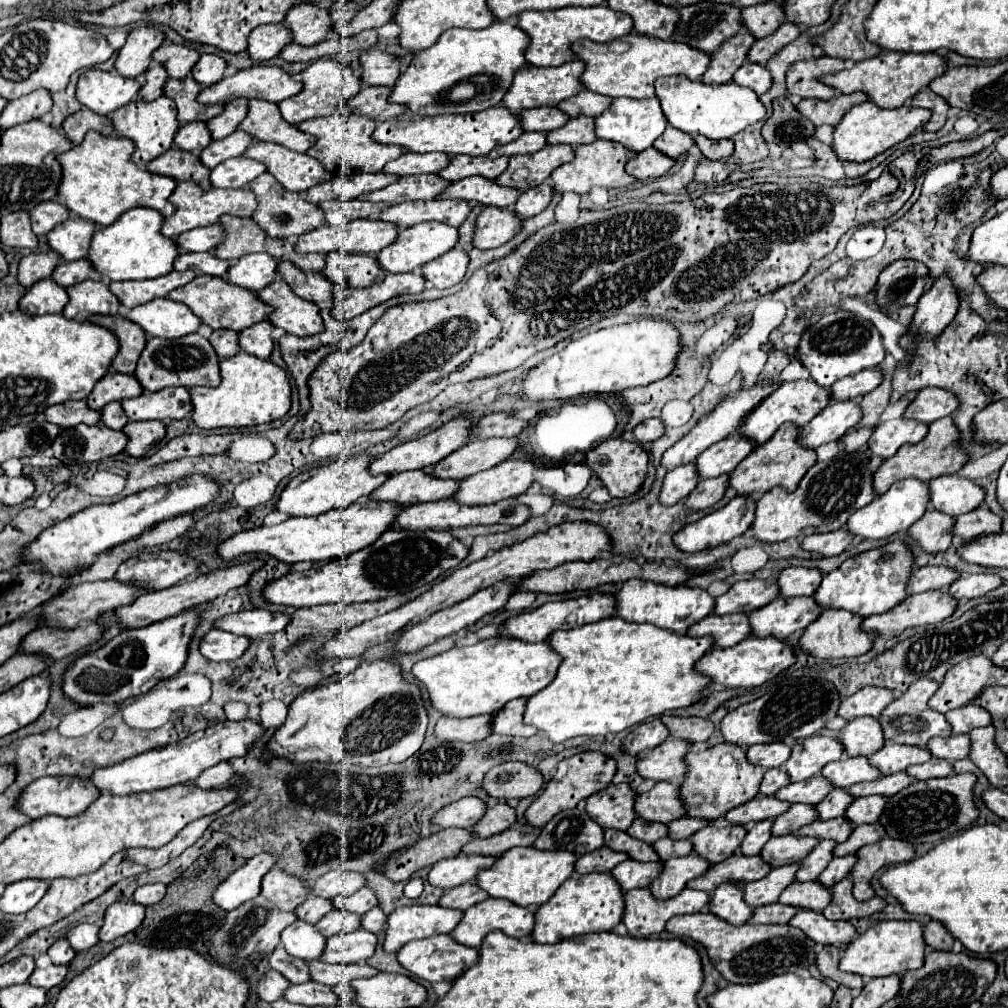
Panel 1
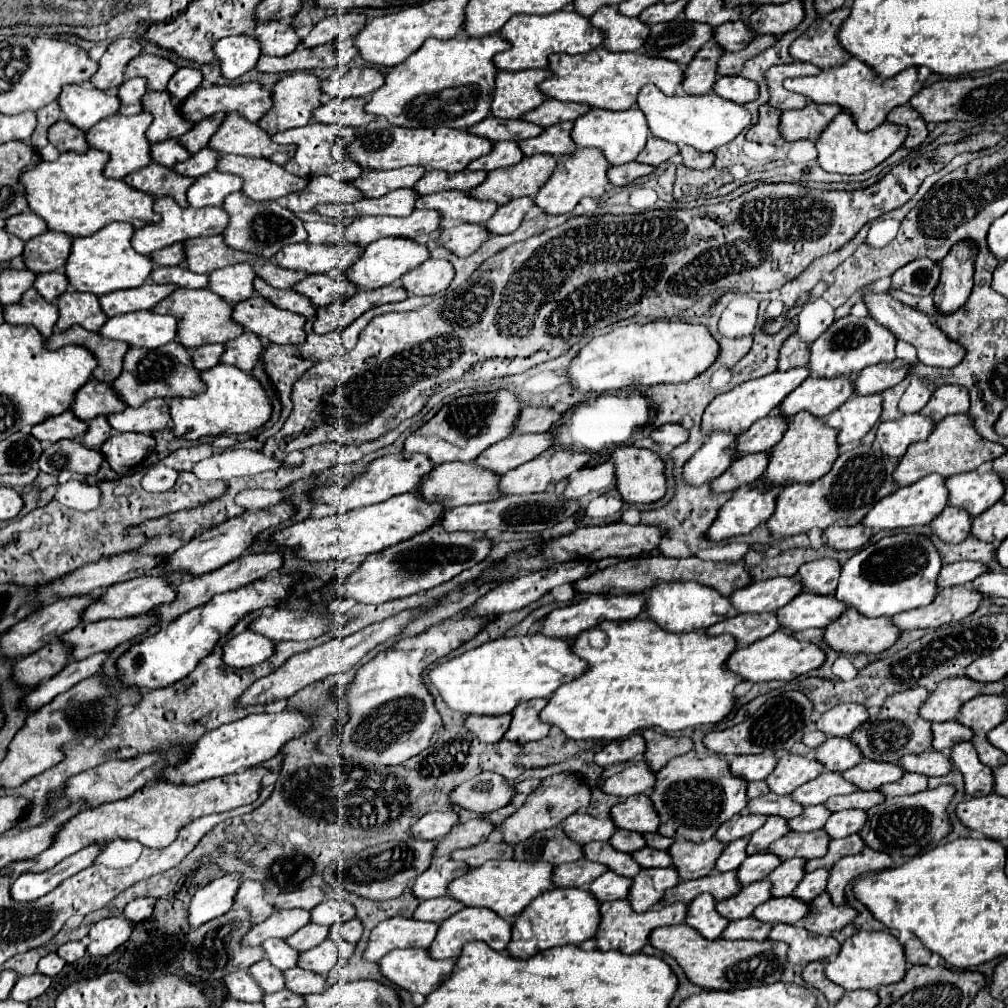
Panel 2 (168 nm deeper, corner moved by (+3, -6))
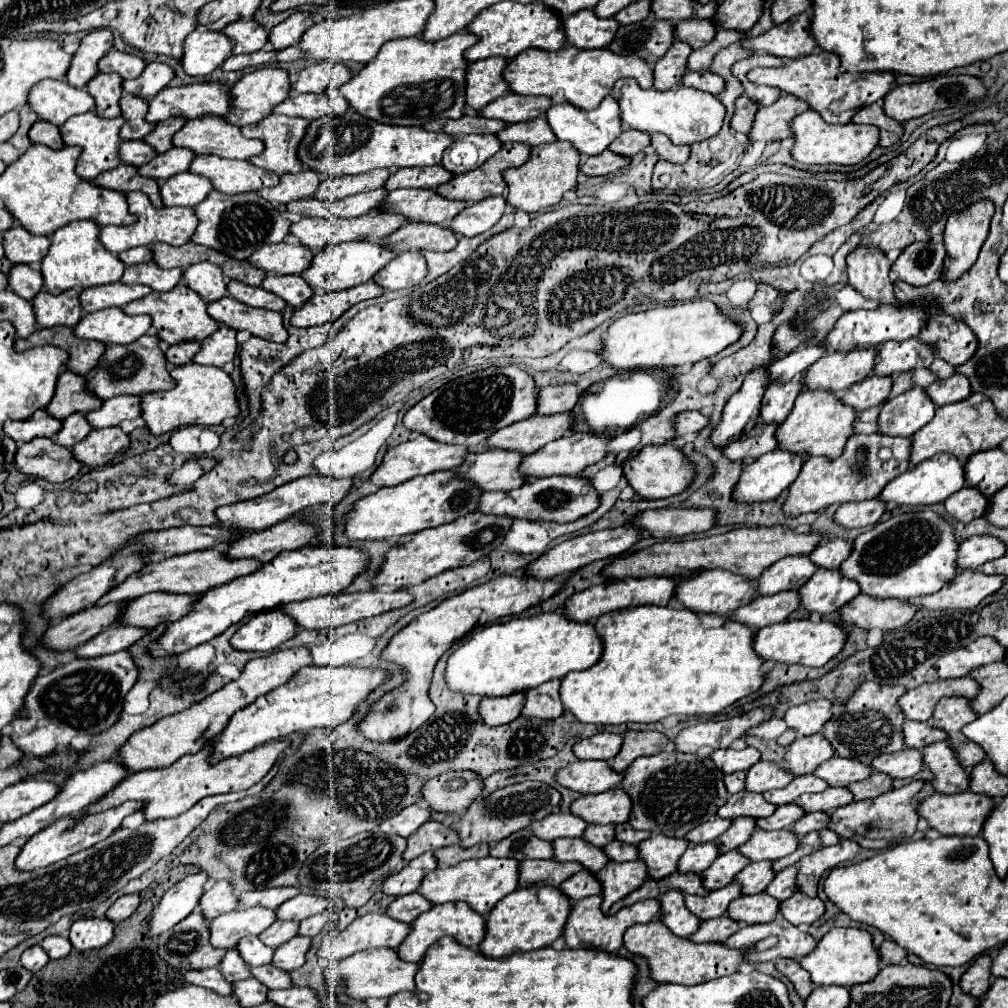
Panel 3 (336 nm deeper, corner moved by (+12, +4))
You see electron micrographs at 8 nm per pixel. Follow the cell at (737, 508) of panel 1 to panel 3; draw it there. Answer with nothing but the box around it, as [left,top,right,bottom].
[736,450,808,502]

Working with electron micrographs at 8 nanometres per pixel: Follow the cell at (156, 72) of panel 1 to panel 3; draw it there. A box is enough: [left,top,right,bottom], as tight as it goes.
[86,74,122,118]

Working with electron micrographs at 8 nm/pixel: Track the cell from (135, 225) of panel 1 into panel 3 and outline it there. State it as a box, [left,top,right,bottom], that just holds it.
[42,220,124,294]

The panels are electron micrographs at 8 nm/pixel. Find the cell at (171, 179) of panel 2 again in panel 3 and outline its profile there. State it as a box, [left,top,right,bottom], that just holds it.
[94,164,162,208]

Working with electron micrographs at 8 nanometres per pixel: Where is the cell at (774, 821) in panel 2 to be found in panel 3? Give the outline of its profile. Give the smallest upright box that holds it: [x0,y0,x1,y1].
[716,818,756,854]

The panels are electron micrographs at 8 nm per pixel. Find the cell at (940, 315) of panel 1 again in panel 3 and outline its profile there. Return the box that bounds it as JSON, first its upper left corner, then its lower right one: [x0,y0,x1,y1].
[942,200,994,280]

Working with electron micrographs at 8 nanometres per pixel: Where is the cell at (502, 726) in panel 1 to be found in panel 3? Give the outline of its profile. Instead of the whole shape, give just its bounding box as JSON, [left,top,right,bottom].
[522,680,564,718]

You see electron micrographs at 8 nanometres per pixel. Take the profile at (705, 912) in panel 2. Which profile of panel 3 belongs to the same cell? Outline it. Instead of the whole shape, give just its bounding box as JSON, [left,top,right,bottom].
[658,890,700,938]

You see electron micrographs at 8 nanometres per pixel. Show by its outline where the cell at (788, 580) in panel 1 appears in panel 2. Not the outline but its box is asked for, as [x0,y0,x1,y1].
[795,560,839,594]

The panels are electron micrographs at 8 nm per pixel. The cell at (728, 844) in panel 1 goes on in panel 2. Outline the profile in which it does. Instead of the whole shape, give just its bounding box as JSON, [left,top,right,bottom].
[669,840,725,880]

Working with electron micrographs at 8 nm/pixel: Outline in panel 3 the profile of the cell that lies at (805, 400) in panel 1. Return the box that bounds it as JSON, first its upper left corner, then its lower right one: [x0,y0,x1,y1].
[804,350,876,392]

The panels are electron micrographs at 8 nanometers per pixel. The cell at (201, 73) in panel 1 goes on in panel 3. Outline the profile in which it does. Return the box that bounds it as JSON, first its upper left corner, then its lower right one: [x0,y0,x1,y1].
[122,62,174,98]

